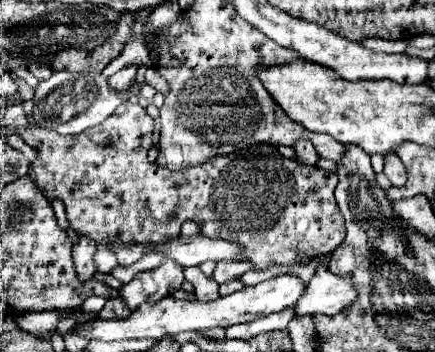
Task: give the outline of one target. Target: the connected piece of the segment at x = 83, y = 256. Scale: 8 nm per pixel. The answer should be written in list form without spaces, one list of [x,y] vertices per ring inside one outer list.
[[[79,234],[77,244],[73,244],[73,262],[75,262],[75,270],[81,280],[93,278],[93,274],[95,274],[93,256],[95,256],[95,242],[91,242],[91,238]]]

